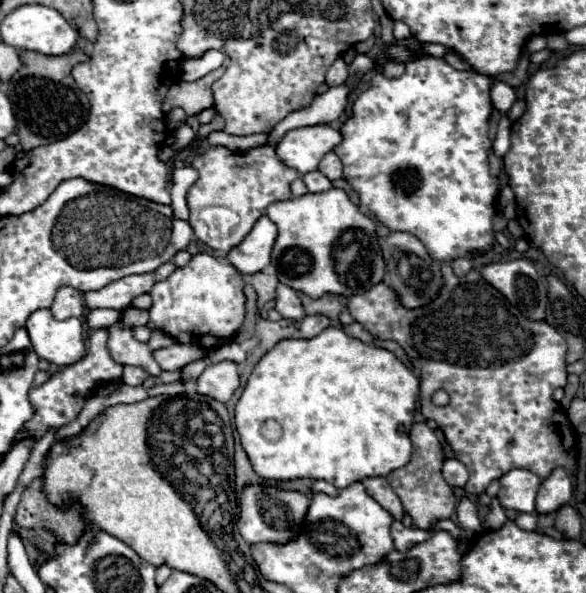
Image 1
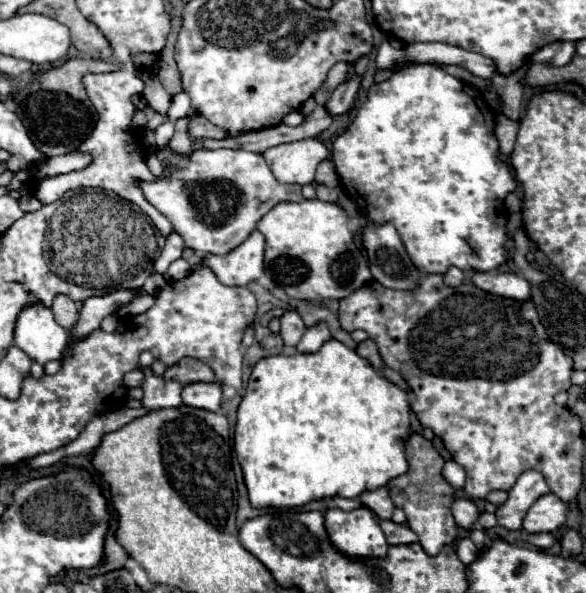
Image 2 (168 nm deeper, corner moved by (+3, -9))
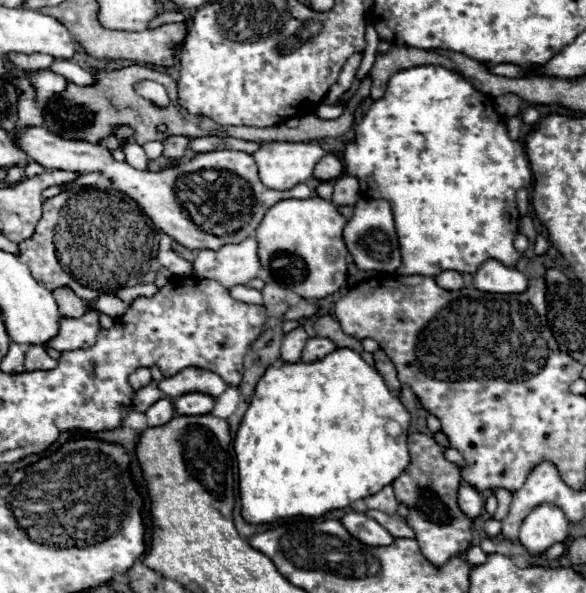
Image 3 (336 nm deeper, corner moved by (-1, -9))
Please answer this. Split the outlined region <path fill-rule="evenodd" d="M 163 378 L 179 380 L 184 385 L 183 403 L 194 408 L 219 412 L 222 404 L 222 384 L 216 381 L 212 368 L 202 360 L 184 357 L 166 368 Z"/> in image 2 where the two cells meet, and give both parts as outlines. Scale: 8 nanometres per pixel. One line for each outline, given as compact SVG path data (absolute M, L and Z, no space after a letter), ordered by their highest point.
M184 357L176 364L166 368L163 378L166 380L179 380L186 385L191 382L214 382L216 376L212 368L202 360L192 357Z
M191 382L184 385L182 391L183 403L194 408L219 412L222 404L222 384L214 382Z

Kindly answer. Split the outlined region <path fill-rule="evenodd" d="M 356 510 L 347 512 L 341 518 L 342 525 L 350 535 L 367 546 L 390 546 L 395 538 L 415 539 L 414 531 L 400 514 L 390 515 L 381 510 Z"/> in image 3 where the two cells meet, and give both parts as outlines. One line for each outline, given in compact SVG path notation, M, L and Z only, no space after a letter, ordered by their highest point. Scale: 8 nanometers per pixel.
M353 509L341 518L342 525L350 535L360 540L367 546L390 546L394 542L393 538L386 528L382 527L377 520L367 515L366 511L356 512Z
M369 510L366 511L366 513L374 518L374 520L377 520L382 527L386 528L393 538L415 539L414 531L412 531L412 528L405 522L404 516L400 514L386 514L381 510Z

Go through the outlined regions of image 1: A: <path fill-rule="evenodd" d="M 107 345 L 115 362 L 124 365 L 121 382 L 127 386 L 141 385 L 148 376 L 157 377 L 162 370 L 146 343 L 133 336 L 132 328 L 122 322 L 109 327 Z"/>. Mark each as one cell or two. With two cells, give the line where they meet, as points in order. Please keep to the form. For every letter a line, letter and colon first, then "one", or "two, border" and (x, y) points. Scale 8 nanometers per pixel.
A: two, border (124, 366), (126, 364), (140, 366), (148, 375)

